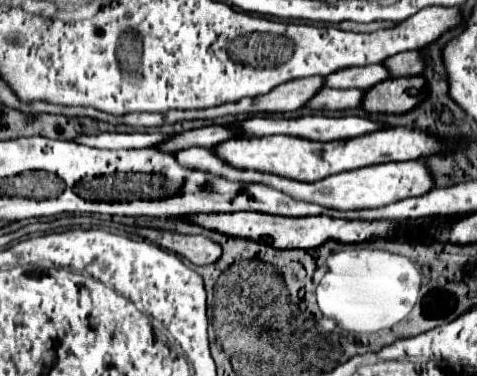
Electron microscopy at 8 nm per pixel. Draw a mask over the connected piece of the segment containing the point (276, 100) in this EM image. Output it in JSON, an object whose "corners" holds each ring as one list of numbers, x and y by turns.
{"corners":[[308,77,294,79,292,83,284,83,274,87,268,95,260,95,256,99,240,99,236,103,238,113,286,113,300,109,312,95,322,89,324,79]]}

